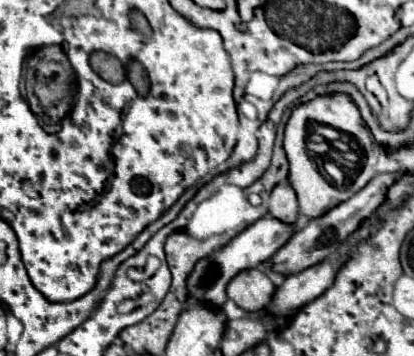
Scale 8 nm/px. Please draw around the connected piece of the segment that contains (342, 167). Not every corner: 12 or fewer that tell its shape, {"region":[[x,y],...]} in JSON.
{"region":[[343,93],[285,127],[299,213],[321,217],[373,179],[377,151]]}

